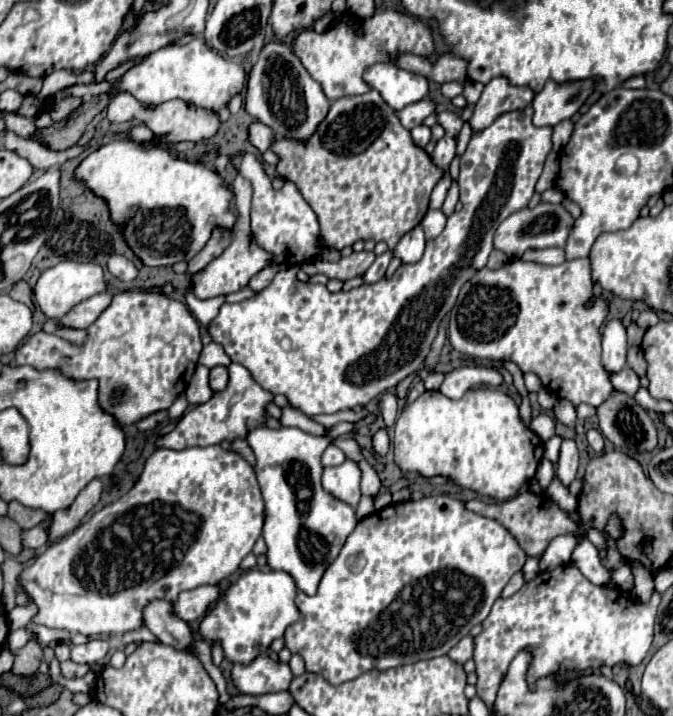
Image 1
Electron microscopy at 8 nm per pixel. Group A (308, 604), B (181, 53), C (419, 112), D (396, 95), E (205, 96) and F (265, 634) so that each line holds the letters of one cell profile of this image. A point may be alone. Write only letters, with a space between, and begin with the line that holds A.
A
B E
C
D
F

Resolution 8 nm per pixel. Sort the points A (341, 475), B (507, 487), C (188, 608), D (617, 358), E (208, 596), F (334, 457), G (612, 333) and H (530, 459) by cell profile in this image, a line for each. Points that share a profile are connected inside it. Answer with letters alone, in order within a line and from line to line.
A
B H
C E
D G
F

